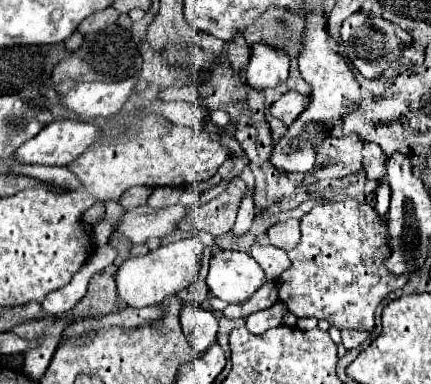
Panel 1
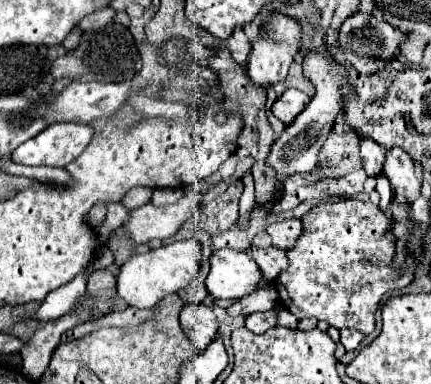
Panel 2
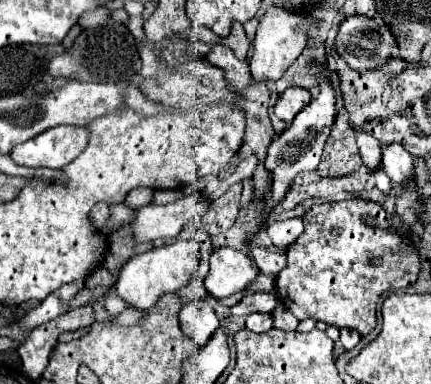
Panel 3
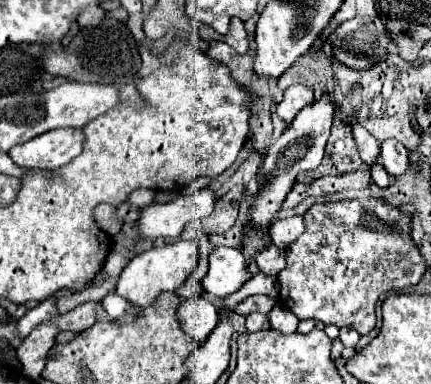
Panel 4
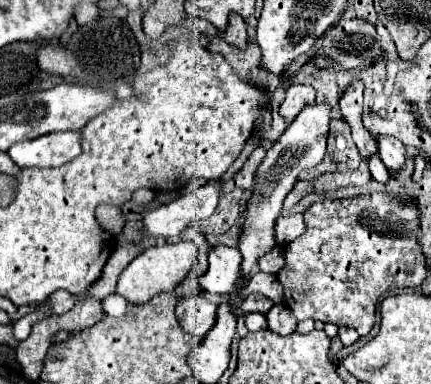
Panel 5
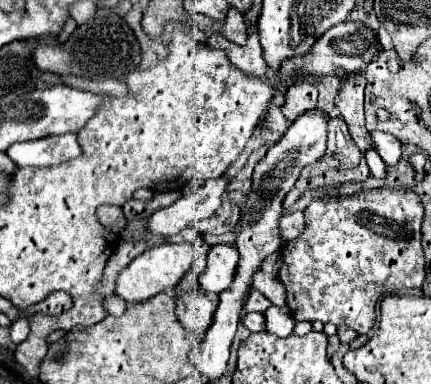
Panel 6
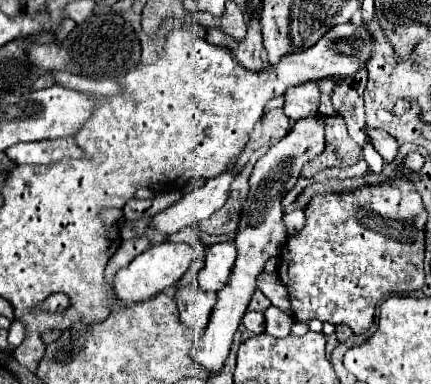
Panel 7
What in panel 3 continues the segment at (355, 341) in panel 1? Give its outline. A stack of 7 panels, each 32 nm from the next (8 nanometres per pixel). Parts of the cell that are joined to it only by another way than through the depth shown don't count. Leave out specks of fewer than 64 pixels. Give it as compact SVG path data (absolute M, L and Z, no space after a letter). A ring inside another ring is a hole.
M344 328L344 330L340 330L340 342L344 344L346 350L356 348L356 344L360 342L360 338L362 338L362 336L360 336L356 330L352 330L352 328Z

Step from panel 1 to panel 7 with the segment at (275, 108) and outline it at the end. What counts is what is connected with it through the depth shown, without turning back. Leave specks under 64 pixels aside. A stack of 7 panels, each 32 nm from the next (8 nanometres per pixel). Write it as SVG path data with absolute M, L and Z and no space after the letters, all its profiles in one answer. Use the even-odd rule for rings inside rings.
M316 82L300 84L296 88L288 88L284 100L284 114L288 114L288 118L300 120L306 116L316 116L320 106L320 88Z

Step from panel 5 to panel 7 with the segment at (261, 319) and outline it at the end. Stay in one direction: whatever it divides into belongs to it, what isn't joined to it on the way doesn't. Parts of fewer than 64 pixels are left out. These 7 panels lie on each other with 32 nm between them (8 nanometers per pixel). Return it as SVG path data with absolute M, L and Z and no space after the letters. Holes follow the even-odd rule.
M246 312L242 318L242 324L252 334L262 334L264 332L264 314L262 312Z

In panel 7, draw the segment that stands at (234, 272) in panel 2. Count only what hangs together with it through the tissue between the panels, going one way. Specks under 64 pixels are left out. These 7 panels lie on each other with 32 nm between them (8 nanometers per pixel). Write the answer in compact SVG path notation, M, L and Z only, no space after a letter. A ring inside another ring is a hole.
M218 242L208 246L204 268L198 272L200 288L208 292L218 292L222 284L228 282L228 276L236 258L234 254L236 254L236 248L234 244L228 244L228 242Z

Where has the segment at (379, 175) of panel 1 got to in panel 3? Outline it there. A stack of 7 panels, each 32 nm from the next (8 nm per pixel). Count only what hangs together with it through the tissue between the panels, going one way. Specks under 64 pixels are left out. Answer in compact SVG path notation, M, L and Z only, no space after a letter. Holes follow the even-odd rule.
M354 128L354 132L356 132L356 144L360 148L362 162L368 166L370 172L374 172L380 166L380 156L382 156L380 142L362 128Z

